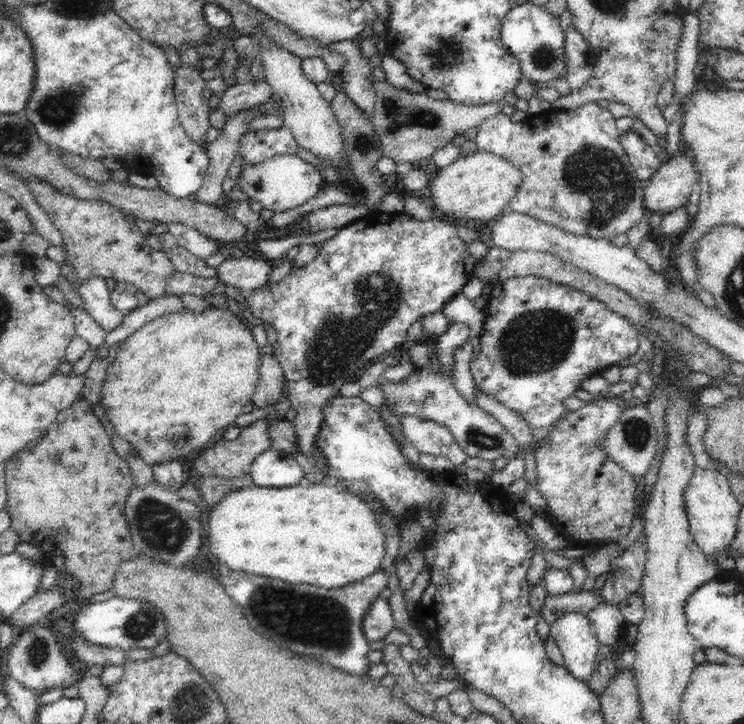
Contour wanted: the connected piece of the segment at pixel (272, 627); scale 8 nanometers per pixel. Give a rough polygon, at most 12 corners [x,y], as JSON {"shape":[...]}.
{"shape":[[379,569],[342,588],[218,574],[252,628],[366,675]]}

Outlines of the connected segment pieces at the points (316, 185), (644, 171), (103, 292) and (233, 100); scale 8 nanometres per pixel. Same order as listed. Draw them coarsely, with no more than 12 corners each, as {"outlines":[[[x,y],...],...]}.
{"outlines":[[[296,154],[242,164],[251,201],[286,212],[325,186]],[[634,130],[620,142],[636,171],[648,182],[661,165],[658,154]],[[90,276],[77,291],[85,309],[106,333],[128,313],[111,302],[106,278]],[[267,82],[228,86],[209,125],[224,128],[227,117],[270,100]]]}

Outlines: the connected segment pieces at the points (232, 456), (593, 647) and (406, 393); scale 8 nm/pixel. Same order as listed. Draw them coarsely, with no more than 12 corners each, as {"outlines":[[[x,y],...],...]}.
{"outlines":[[[270,417],[216,440],[194,460],[198,476],[242,478],[271,448]],[[566,612],[550,626],[569,674],[588,682],[599,646],[588,617]],[[416,368],[378,378],[393,414],[433,420],[469,457],[524,448],[451,379]]]}

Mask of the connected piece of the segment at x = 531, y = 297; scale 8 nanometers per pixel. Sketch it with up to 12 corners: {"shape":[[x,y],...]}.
{"shape":[[536,276],[494,282],[480,391],[532,429],[638,351],[604,302]]}

